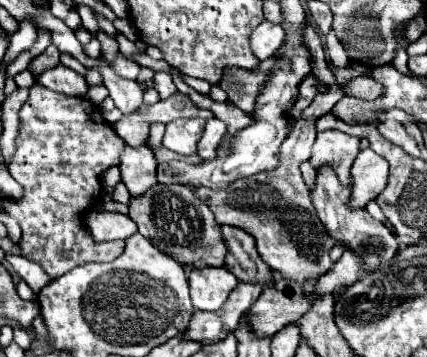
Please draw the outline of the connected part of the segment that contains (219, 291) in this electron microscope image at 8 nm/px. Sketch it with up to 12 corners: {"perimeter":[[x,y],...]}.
{"perimeter":[[194,268],[196,310],[220,310],[238,280],[226,268]]}

